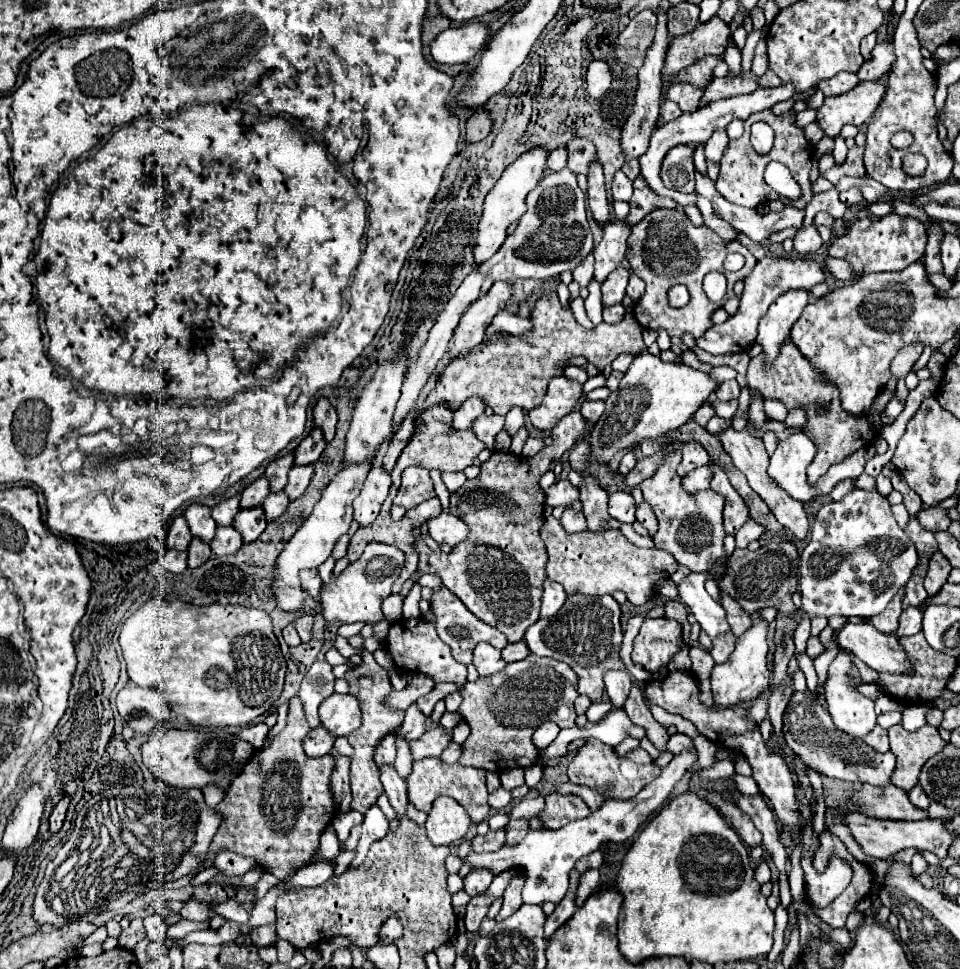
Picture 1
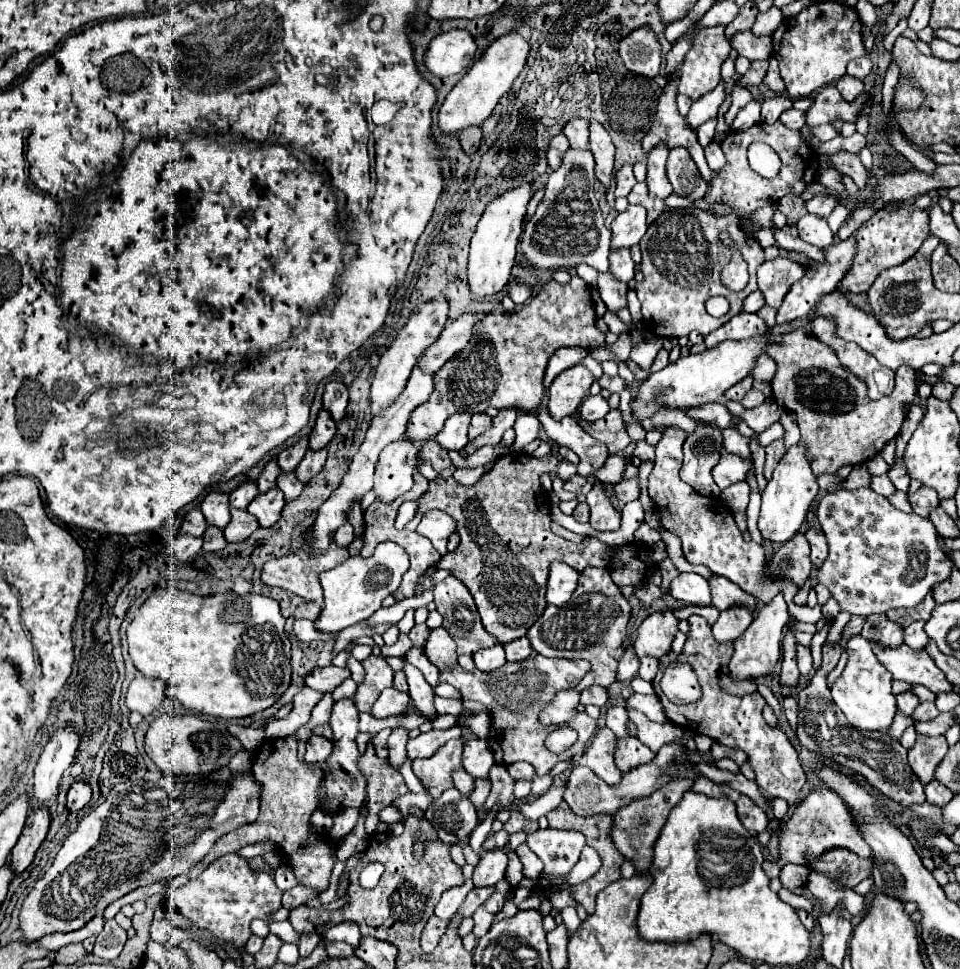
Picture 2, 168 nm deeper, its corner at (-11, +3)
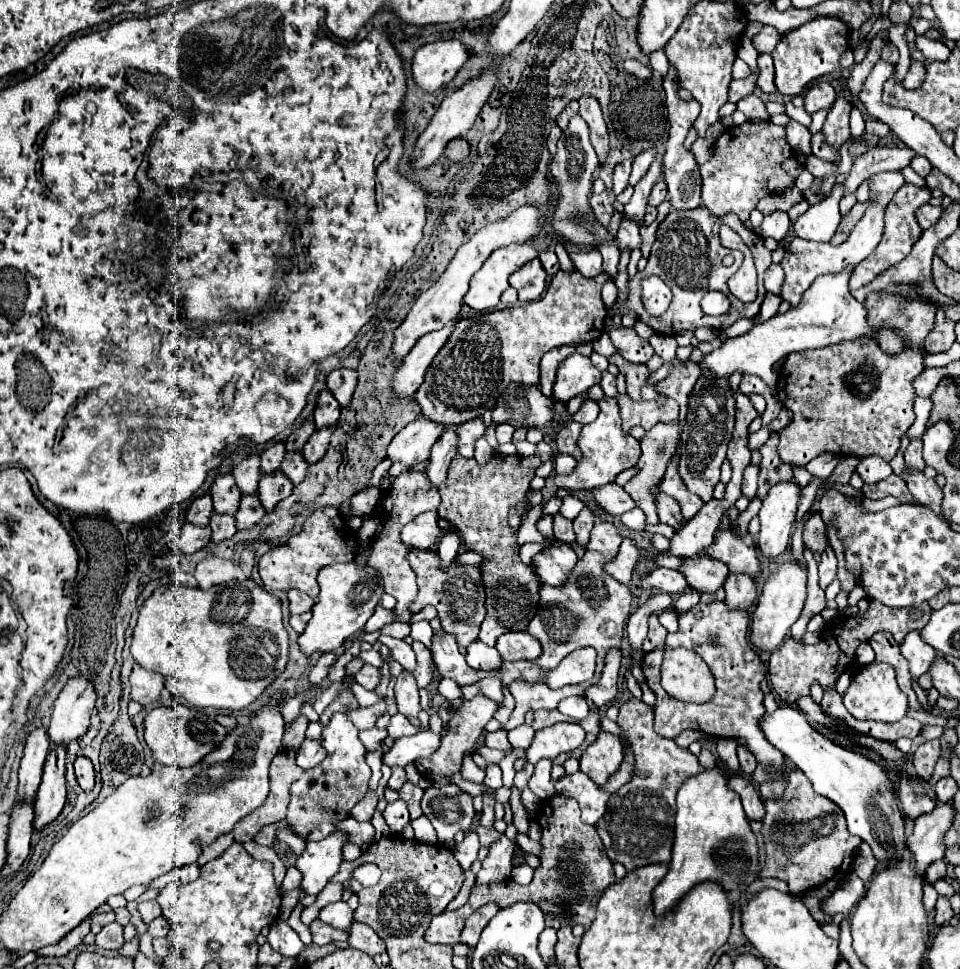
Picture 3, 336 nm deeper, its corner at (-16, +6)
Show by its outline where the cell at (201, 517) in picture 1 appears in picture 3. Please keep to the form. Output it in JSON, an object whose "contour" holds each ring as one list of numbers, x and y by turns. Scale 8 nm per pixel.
{"contour":[[232,474,226,476,218,476,210,488,210,496,214,502,214,512,216,514,230,514,234,516,238,510,238,502,240,502,240,490,232,478]]}

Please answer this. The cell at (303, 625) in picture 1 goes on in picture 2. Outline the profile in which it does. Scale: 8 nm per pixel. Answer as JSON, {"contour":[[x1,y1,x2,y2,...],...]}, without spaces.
{"contour":[[301,603,301,605,297,605,293,617,295,619,311,619,311,621,315,621,319,617,319,611,321,611,321,607,317,603]]}

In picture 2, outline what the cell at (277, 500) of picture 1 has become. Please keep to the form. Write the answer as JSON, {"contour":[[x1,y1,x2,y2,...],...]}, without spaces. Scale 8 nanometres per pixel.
{"contour":[[283,471,277,477,277,487,285,493,285,501,297,499,303,491,303,483,293,473,283,473]]}

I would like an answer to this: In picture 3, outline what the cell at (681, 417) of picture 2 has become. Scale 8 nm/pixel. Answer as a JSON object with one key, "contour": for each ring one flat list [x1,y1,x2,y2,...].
{"contour":[[620,354,618,356,612,356,610,358,612,364,618,366,620,372,626,374,626,394,640,402,642,400,642,386,648,384,648,376,650,376,650,370,644,366,644,364,632,364,632,362,626,362]]}

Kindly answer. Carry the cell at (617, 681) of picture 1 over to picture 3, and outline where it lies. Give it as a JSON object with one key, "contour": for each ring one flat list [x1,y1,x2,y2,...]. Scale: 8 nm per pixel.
{"contour":[[658,594,654,598,650,598,646,604,642,604,642,608,638,608,630,618,628,618,628,642,630,642,630,658,634,664,640,664,644,660,644,650,642,650,642,642,648,634,648,616,654,610,664,610,672,606,672,598,668,594]]}

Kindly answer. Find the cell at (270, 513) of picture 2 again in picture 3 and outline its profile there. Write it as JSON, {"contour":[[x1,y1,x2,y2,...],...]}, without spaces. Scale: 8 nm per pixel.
{"contour":[[280,470,270,476,262,474,260,488,258,488,260,504,264,506,266,512,274,512,276,504,292,494,292,488,294,488,292,482,288,482,288,478,284,478,284,474,280,474]]}

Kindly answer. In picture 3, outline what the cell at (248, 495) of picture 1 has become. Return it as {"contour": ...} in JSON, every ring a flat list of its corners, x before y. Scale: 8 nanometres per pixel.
{"contour":[[274,444,272,448,264,450,262,452,262,472,264,474,274,474,278,468,280,468,280,462,284,458,286,450,284,450,284,444]]}

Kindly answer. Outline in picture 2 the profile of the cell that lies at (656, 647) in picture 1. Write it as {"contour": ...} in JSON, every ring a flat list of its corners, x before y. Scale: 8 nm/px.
{"contour":[[655,611,651,613,641,627,637,629,637,641,635,641,635,651,639,657,649,655,649,657,663,657,669,653,675,631,677,631,677,617,671,611]]}

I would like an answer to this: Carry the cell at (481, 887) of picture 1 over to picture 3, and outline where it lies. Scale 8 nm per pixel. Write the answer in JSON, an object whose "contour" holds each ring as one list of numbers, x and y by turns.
{"contour":[[502,836,498,842,494,842,490,846,488,856,482,860,482,868,476,874,476,884,508,880,512,872,512,854,514,854,512,840]]}

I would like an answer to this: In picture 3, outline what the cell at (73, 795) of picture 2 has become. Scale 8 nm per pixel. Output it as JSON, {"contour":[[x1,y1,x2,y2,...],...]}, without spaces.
{"contour":[[78,756,76,762,74,762,74,772,76,772,76,780,78,780,80,788,84,792,90,792,94,788,94,784,96,784,92,762,88,758,84,758,84,756]]}

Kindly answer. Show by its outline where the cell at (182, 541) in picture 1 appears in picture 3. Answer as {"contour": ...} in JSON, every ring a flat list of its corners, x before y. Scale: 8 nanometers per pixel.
{"contour":[[208,494,196,498,190,508,186,512,186,520,194,526,208,526,210,524,210,516,212,516,214,508,212,508,212,500]]}

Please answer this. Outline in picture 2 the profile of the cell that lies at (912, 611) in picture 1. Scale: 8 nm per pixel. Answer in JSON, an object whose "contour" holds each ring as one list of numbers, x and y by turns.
{"contour":[[915,621,915,623,911,623,909,627,905,627,905,631,903,631,905,643,907,643,911,649,915,649,915,651,925,649,925,645,929,643,929,637,927,637,927,633,923,631,923,625,925,625,925,621]]}

